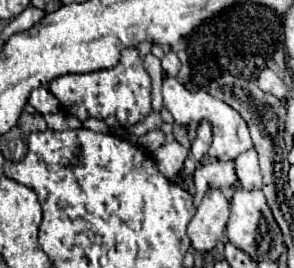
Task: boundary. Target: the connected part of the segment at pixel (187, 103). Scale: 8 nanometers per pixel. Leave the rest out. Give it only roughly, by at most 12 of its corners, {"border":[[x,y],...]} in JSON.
{"border":[[163,80],[163,102],[177,124],[213,124],[209,156],[253,146],[239,112],[203,90]]}

